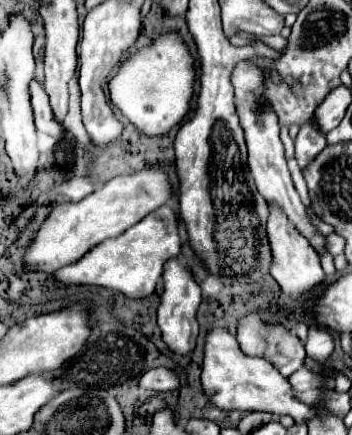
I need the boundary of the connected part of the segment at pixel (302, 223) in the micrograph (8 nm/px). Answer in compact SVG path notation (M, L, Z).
M249 61L237 63L237 67L233 71L235 105L237 105L237 115L241 119L241 127L245 129L251 175L255 179L257 191L271 205L279 207L285 213L285 217L295 225L295 229L321 255L323 251L327 251L327 239L311 223L311 219L307 217L305 205L301 203L299 193L295 191L295 185L293 185L293 179L291 179L291 173L289 173L289 167L287 167L287 161L285 161L285 149L283 149L283 143L279 139L279 123L277 123L277 117L273 115L273 111L261 111L261 107L257 107L257 91L261 91L261 85L259 83L261 83L261 71L257 71L257 67L253 67L253 63L249 63Z

